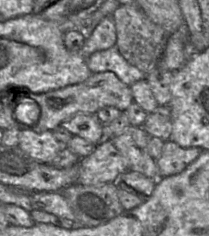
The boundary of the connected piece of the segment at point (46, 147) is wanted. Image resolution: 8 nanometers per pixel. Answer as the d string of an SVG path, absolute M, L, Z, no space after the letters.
M32 128L21 130L18 147L30 158L50 164L58 153L65 148L54 136L53 131L35 132Z

